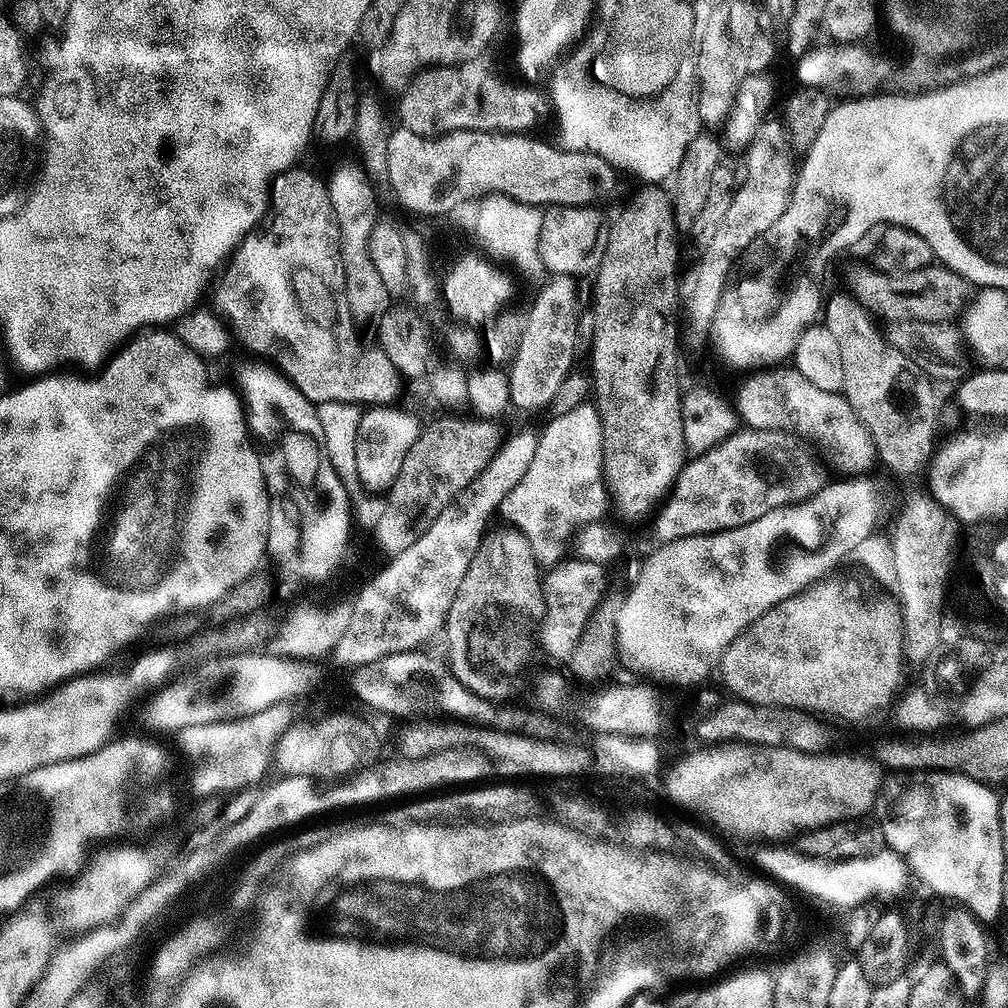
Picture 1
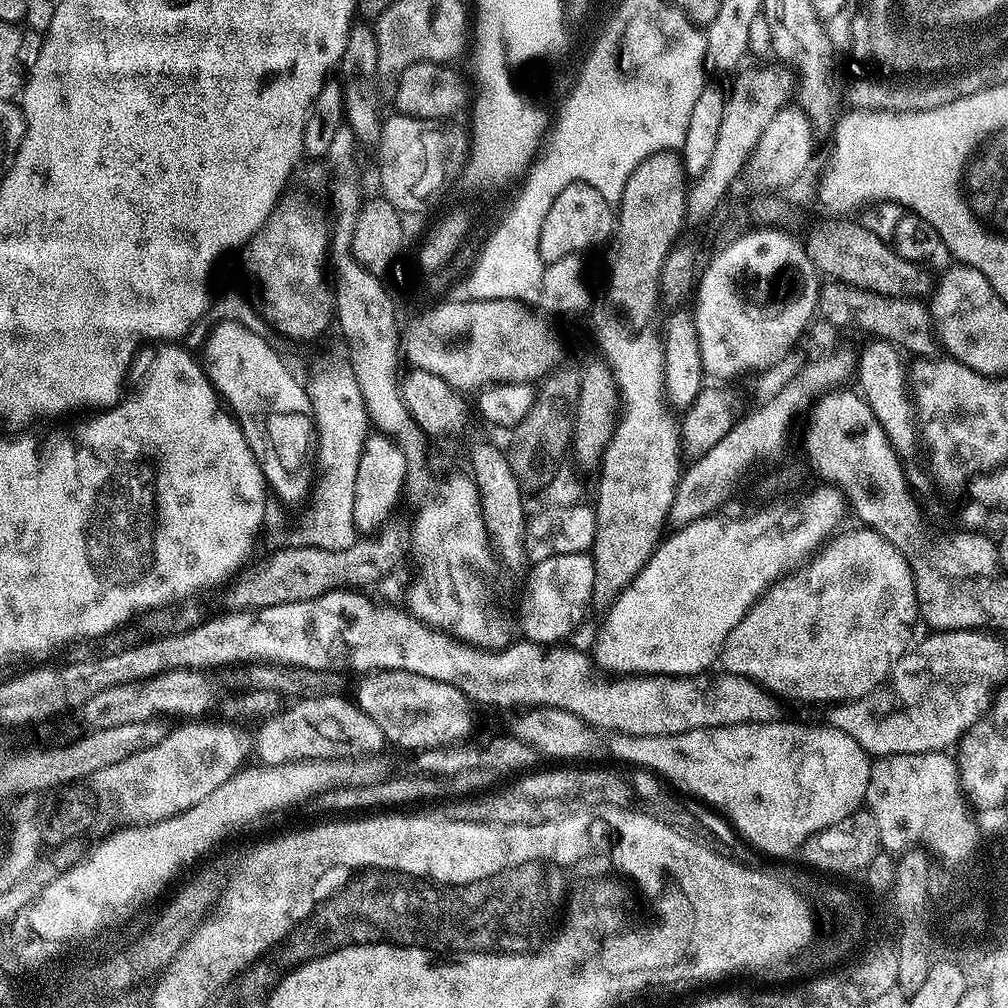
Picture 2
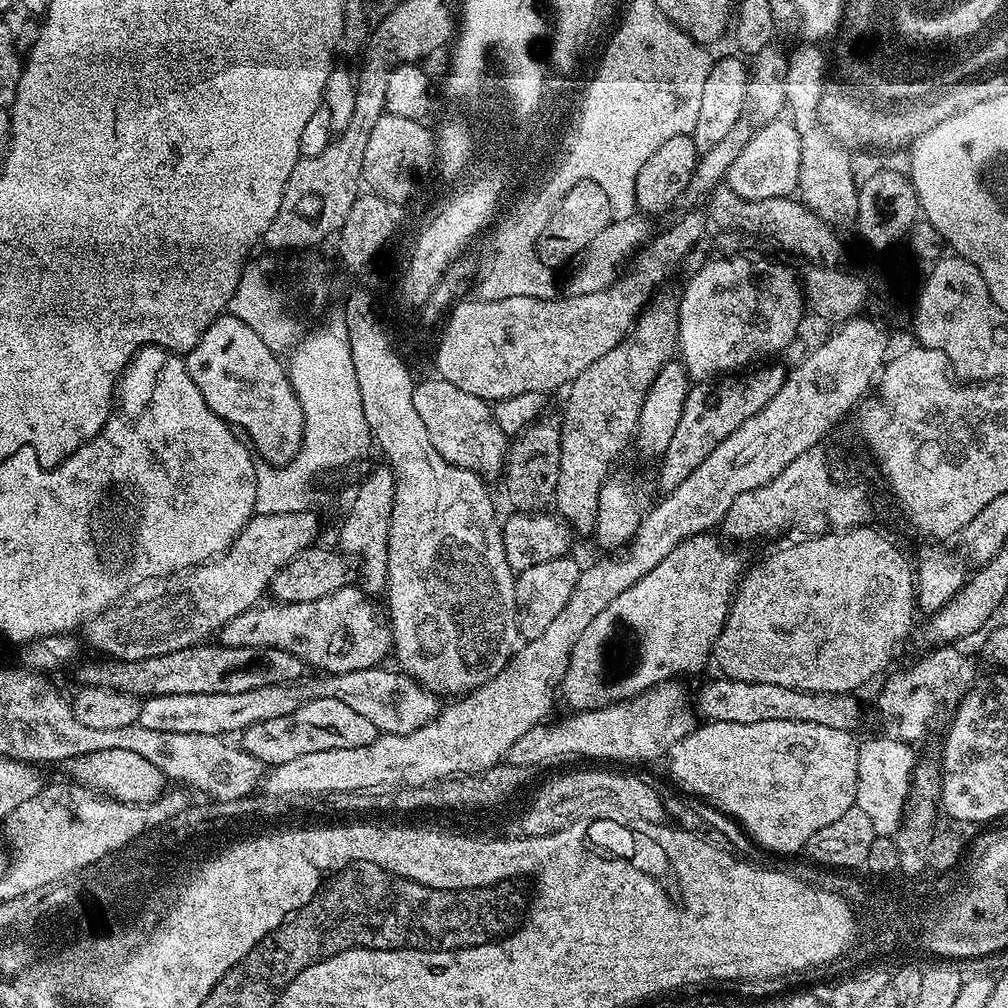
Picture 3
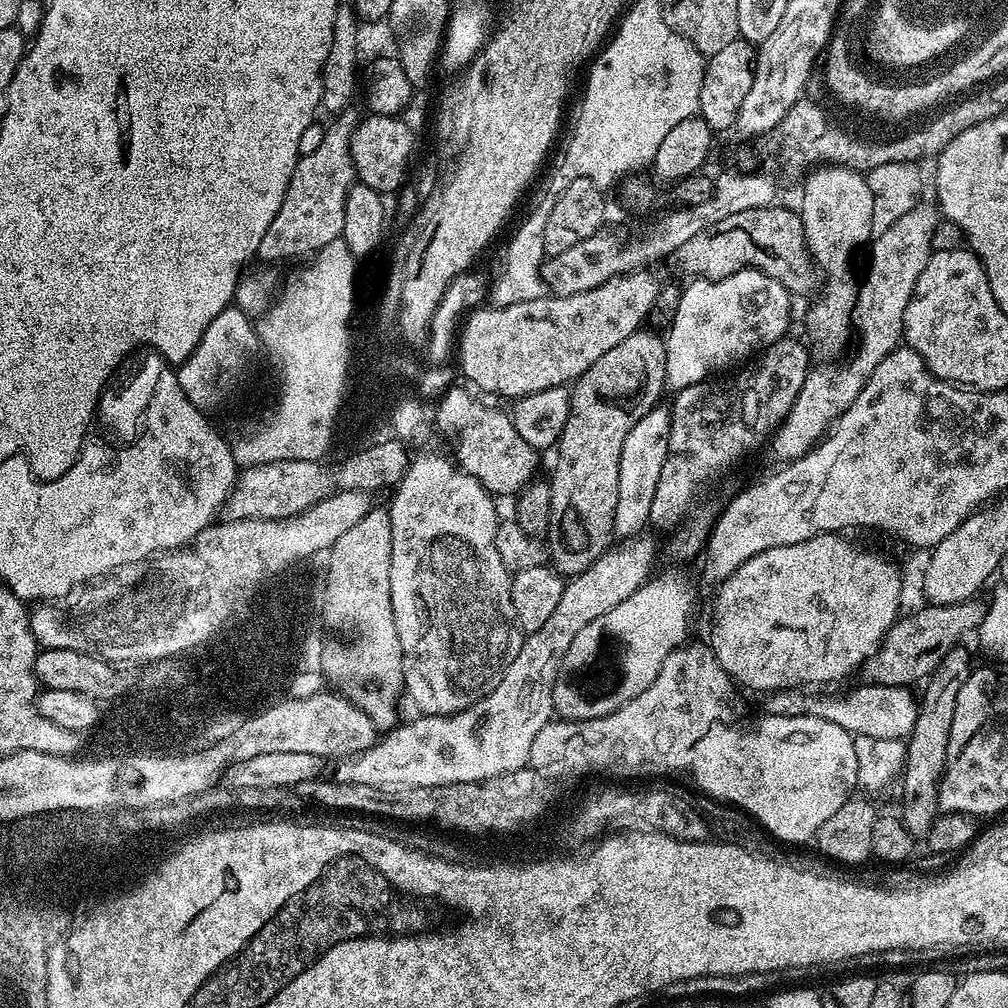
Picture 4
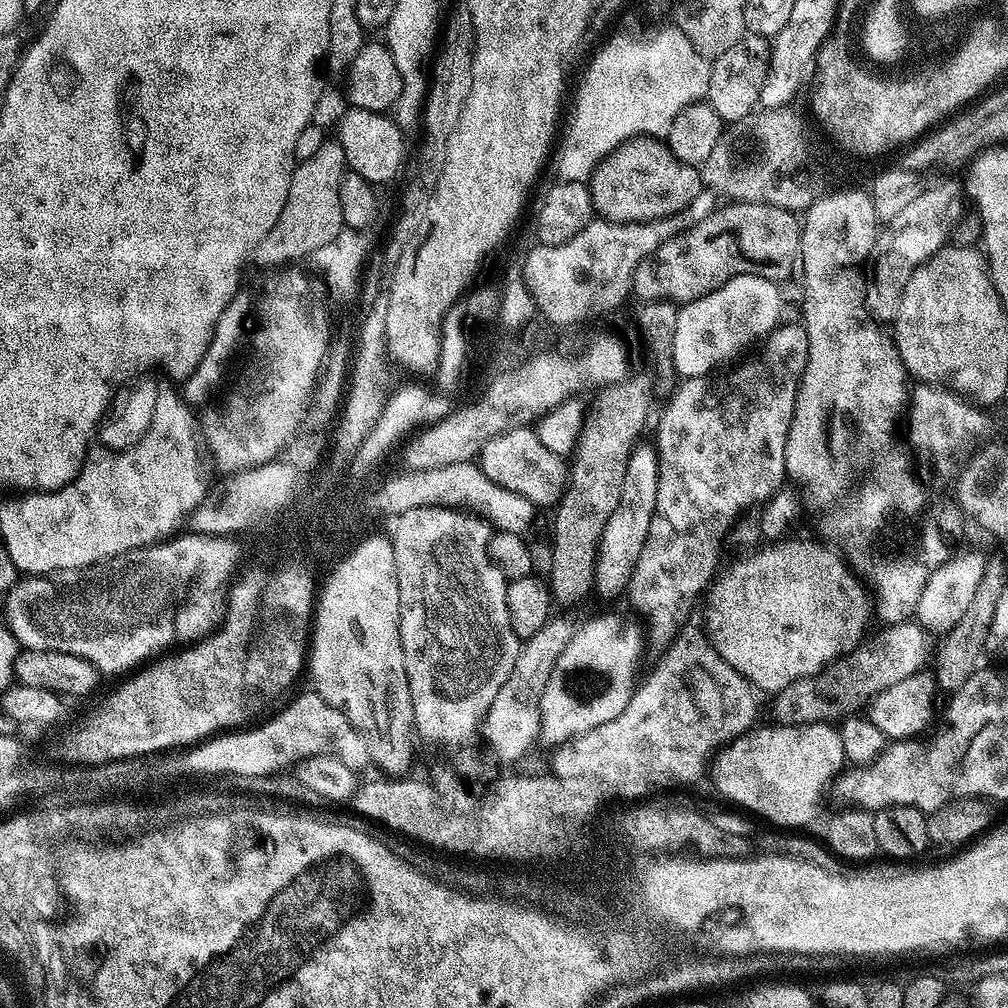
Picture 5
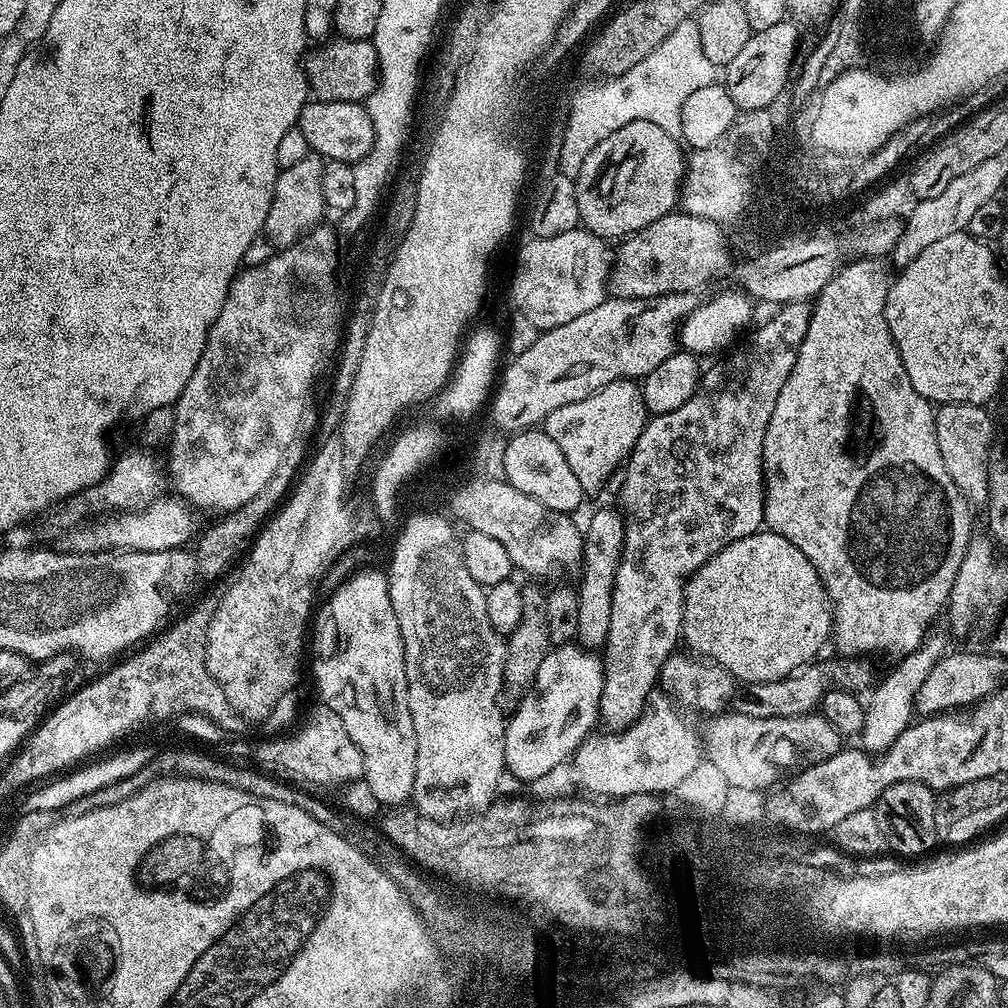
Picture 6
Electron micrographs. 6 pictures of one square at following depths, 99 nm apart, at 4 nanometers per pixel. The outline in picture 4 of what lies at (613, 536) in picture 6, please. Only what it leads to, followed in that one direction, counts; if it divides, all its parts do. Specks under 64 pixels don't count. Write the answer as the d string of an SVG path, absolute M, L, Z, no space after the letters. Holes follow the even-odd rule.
M667 407L652 408L630 426L626 442L622 442L622 459L618 462L618 506L614 510L613 533L620 538L641 535L650 524L650 506L654 506L654 490L666 462L670 442L671 411Z

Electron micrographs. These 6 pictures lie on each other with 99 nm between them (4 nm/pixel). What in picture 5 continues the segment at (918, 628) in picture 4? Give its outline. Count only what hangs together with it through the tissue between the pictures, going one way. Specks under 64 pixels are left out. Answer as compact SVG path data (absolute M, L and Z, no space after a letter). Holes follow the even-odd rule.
M889 624L879 630L881 632L876 632L873 636L871 633L852 651L839 656L822 671L790 682L781 692L775 693L771 697L773 721L776 724L823 724L839 721L843 717L859 713L865 706L871 705L878 694L894 686L894 682L902 682L902 678L910 678L910 674L925 667L924 659L927 656L929 659L930 648L924 645L926 633L919 624Z

